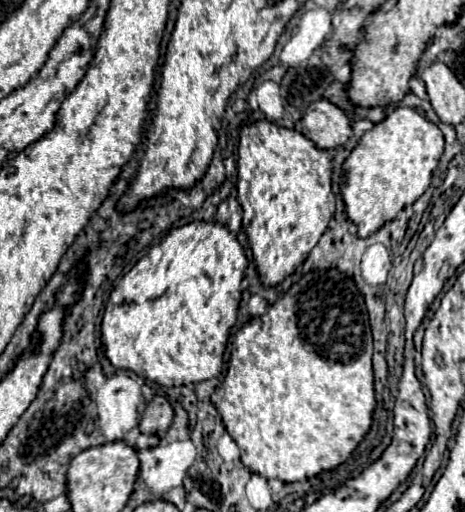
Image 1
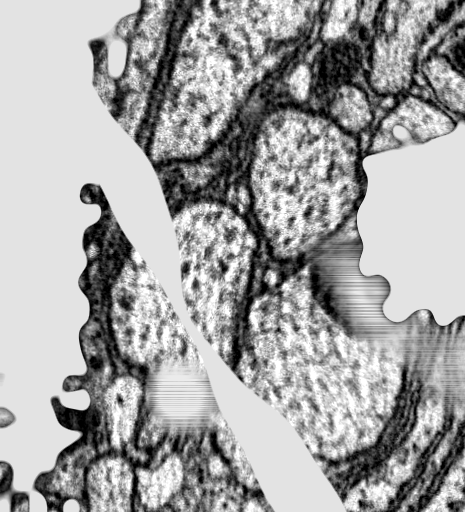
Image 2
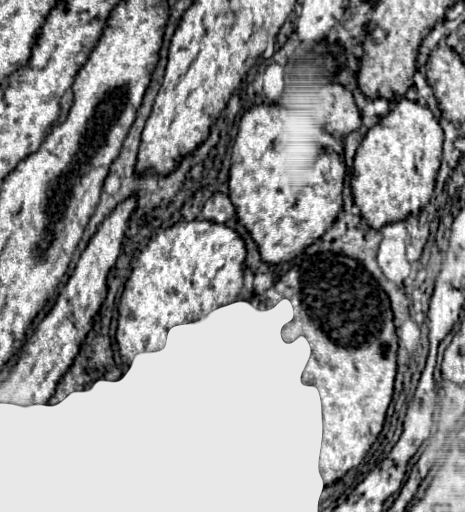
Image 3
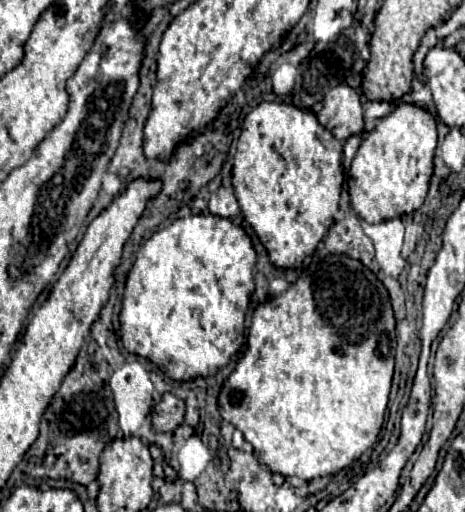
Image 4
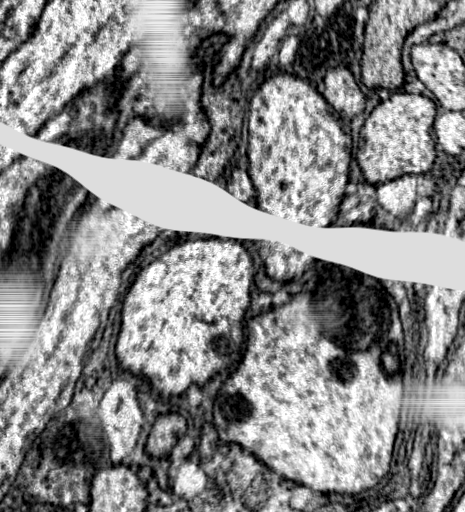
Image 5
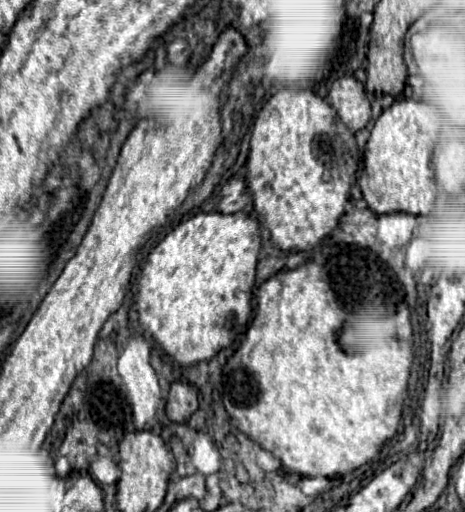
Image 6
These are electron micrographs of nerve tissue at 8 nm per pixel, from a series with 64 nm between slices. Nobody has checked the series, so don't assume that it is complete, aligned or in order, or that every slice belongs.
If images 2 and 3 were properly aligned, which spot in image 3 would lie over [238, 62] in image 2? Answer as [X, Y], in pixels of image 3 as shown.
[219, 67]

